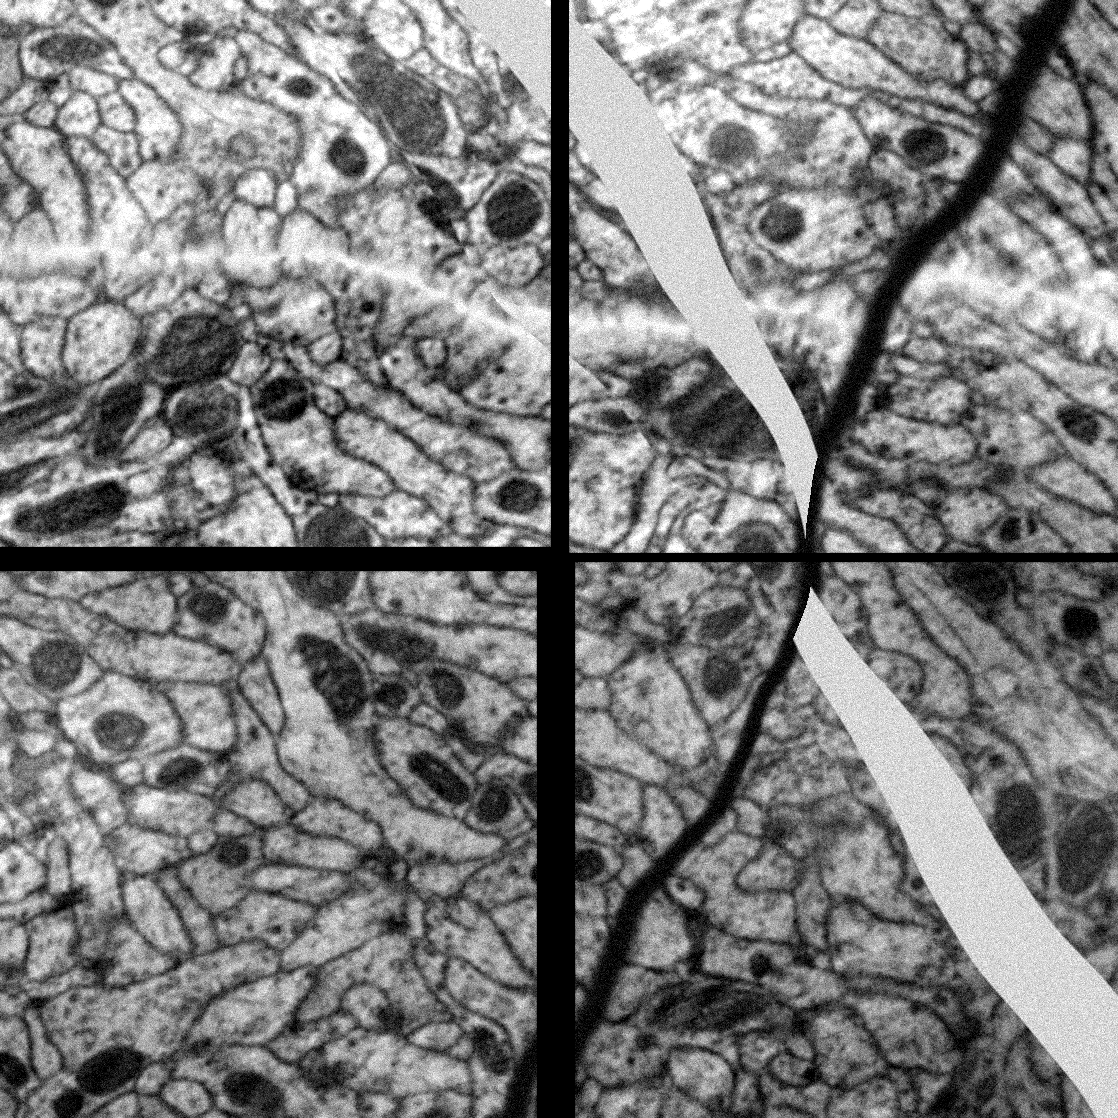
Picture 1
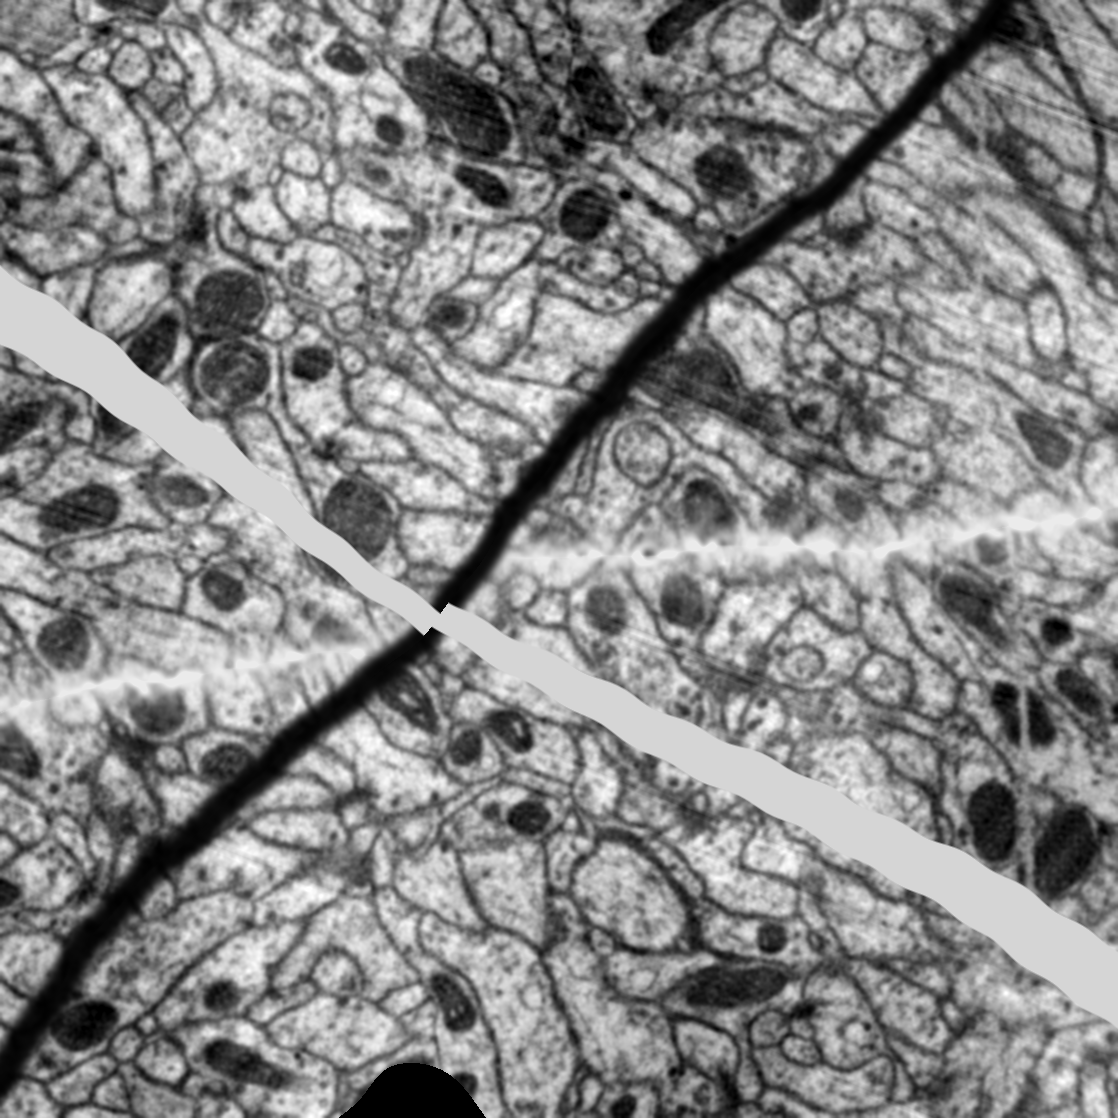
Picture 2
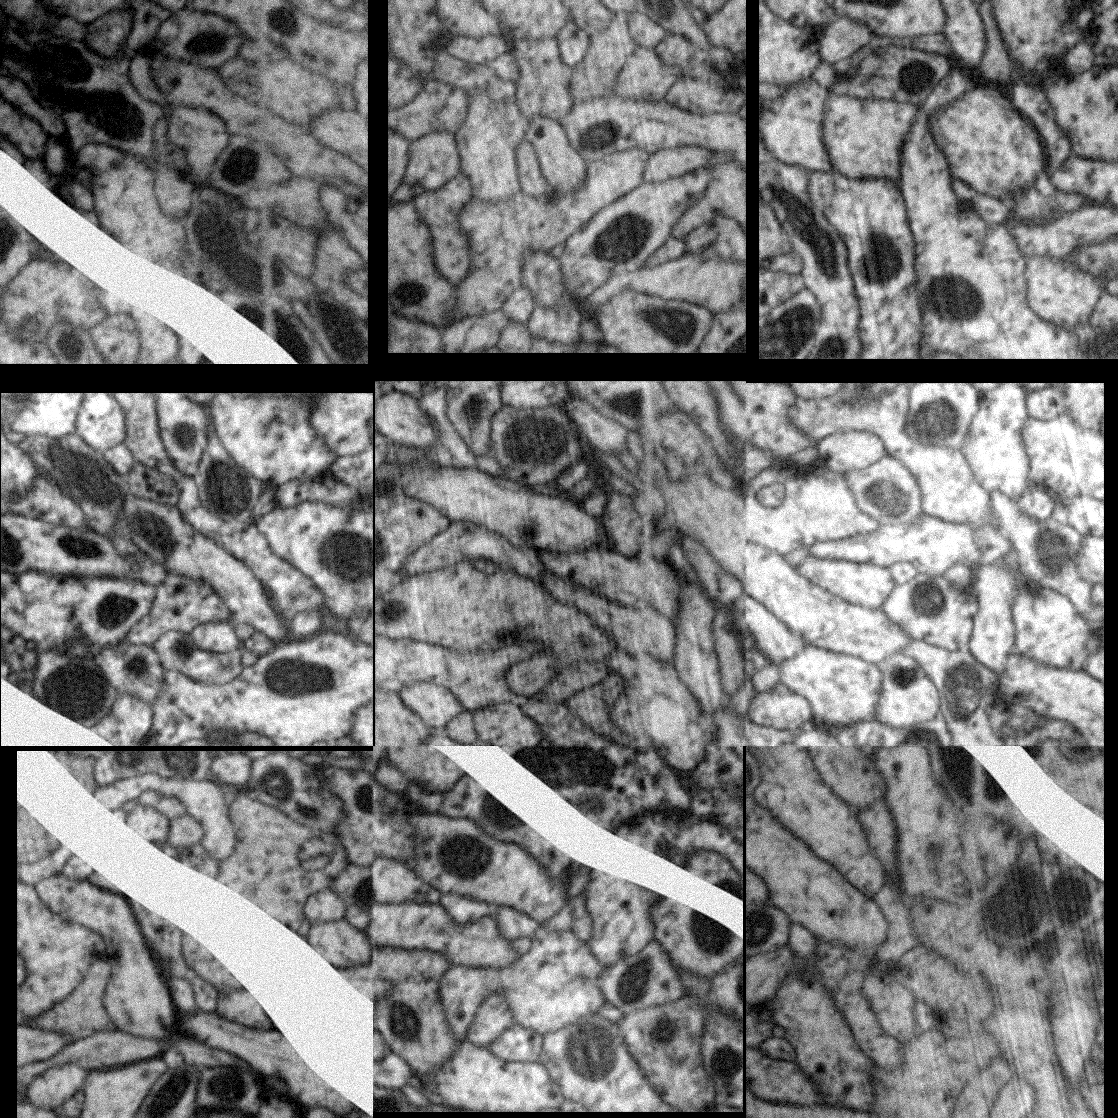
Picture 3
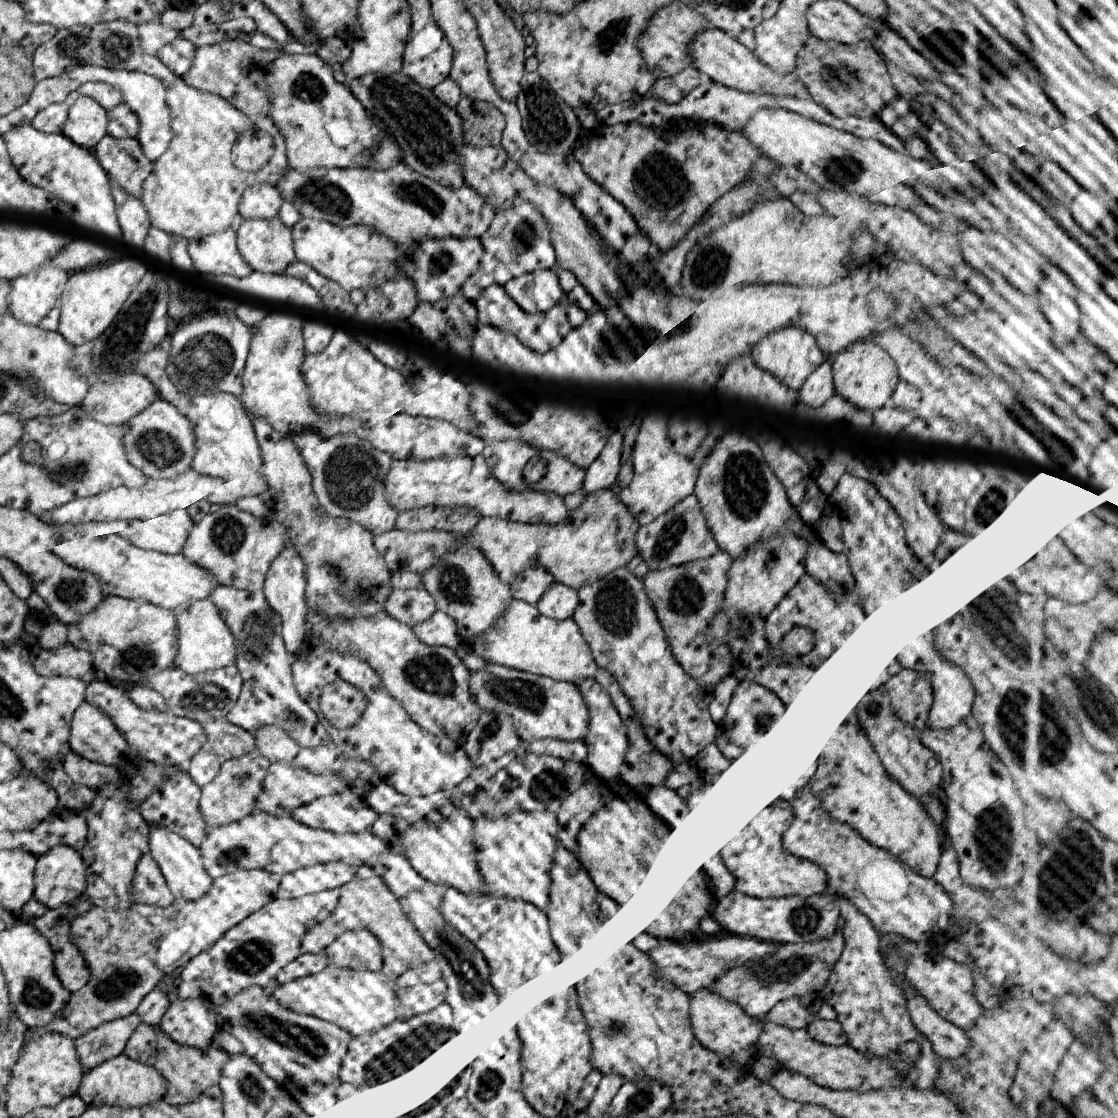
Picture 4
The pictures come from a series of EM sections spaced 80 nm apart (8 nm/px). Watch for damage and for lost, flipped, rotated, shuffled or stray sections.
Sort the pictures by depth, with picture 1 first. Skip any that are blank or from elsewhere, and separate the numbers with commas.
1, 2, 4, 3

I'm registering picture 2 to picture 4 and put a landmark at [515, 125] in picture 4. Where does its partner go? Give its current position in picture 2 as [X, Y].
[565, 113]

